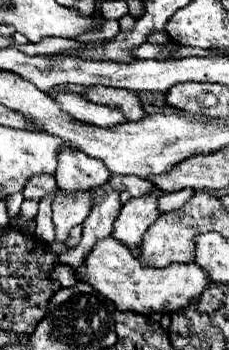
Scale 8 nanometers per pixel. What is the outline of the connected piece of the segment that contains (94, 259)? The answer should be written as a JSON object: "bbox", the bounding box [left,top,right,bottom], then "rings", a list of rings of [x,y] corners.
{"bbox":[75,237,211,315],"rings":[[[113,237],[99,241],[87,255],[83,267],[75,269],[75,275],[79,281],[87,281],[93,289],[111,299],[119,311],[133,311],[139,315],[179,311],[211,285],[209,275],[197,263],[171,263],[163,269],[143,267],[133,253]]]}

